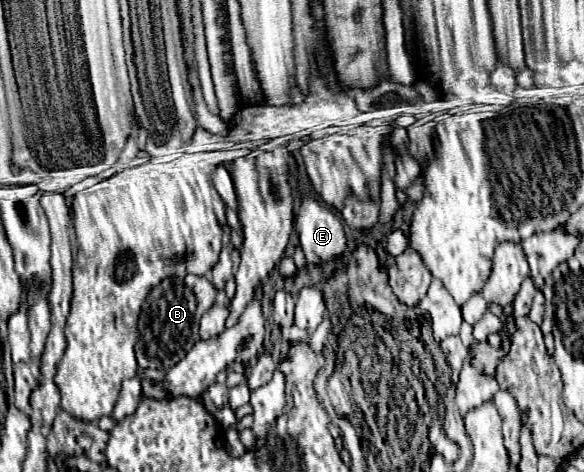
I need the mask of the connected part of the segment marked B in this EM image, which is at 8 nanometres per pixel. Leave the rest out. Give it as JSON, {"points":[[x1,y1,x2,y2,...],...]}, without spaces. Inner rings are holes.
{"points":[[187,274,185,278,167,278,155,286,139,316,139,340,135,344,135,356,139,368,159,370,173,368,191,346,199,340,199,320,215,302,215,286,205,276]]}

